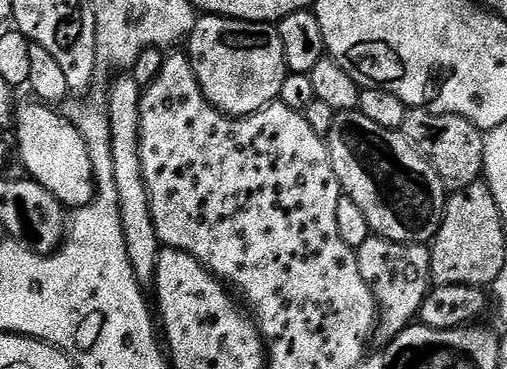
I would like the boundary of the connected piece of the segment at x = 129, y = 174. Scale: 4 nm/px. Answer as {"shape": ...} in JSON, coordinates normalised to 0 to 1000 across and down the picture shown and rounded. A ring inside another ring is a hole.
{"shape":[[[235,206],[219,233],[219,257],[207,274],[211,322],[223,379],[223,469],[231,485],[235,523],[235,583],[239,618],[247,629],[247,672],[254,683],[254,715],[262,715],[262,737],[276,775],[290,780],[304,767],[306,729],[318,659],[302,607],[302,585],[294,564],[294,526],[278,444],[278,401],[274,398],[274,336],[278,331],[278,271],[282,244],[270,217],[256,206]]]}

